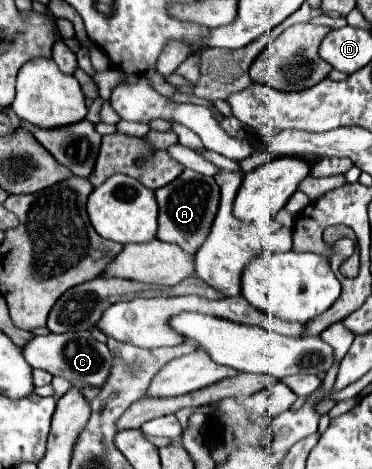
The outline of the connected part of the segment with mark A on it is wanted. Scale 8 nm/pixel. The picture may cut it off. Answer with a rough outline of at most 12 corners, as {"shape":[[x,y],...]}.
{"shape":[[211,176],[155,190],[157,238],[195,254],[219,208]]}

